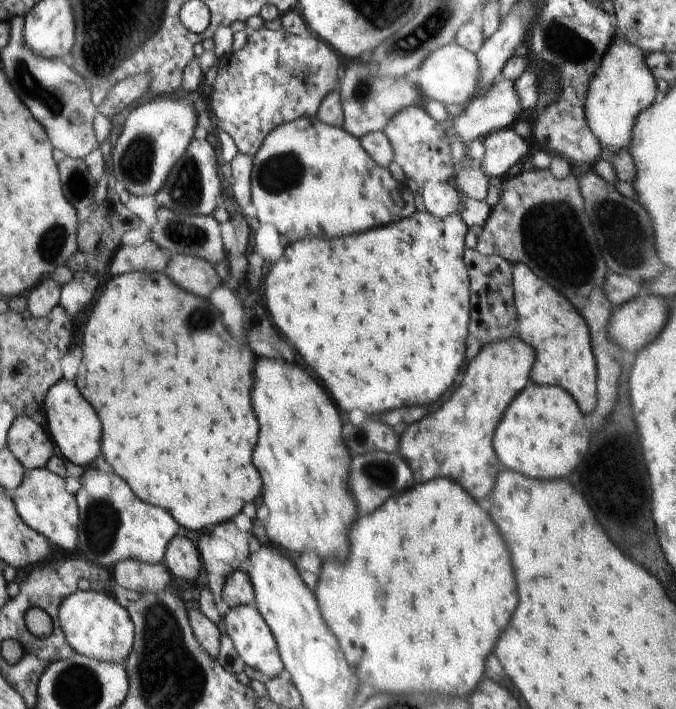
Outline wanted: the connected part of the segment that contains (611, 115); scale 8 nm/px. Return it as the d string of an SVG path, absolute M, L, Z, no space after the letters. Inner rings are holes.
M617 33L588 82L584 96L586 122L598 142L608 148L609 155L626 150L632 144L632 128L636 124L636 116L655 102L657 81L648 70L644 55L640 48Z

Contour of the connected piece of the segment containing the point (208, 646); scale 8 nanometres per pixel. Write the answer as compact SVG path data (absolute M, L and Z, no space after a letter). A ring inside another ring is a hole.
M188 605L187 615L196 642L212 658L217 658L221 645L222 629L210 621L199 608L193 608L191 605Z

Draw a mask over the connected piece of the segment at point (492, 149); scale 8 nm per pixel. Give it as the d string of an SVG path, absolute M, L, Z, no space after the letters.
M512 126L493 132L482 141L484 156L480 170L489 179L506 175L516 162L528 159L531 155L528 143L514 132Z

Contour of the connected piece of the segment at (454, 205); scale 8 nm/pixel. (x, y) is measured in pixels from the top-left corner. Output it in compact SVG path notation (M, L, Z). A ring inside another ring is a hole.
M452 182L428 183L420 189L424 206L430 214L446 217L460 210L461 198Z

